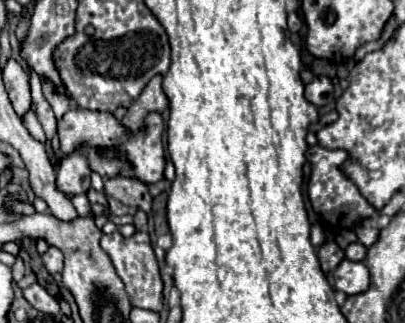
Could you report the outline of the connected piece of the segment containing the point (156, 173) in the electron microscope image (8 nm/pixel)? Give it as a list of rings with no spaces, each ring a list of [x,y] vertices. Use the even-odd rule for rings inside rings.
[[[74,106],[58,122],[60,150],[64,154],[72,154],[74,150],[82,150],[82,148],[96,148],[100,154],[104,154],[106,150],[112,150],[116,158],[124,158],[130,162],[134,176],[144,184],[154,184],[164,178],[166,156],[164,156],[164,146],[162,146],[162,132],[164,132],[164,120],[158,112],[150,112],[144,120],[142,130],[136,134],[124,128],[114,118],[112,112],[92,112],[92,110],[82,110]]]

